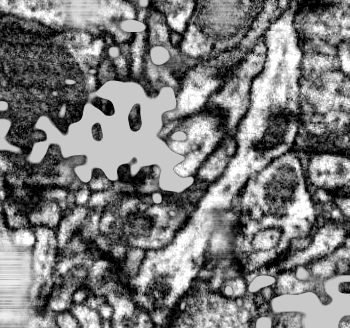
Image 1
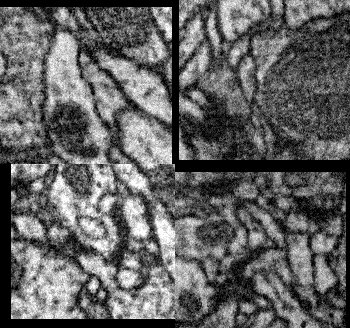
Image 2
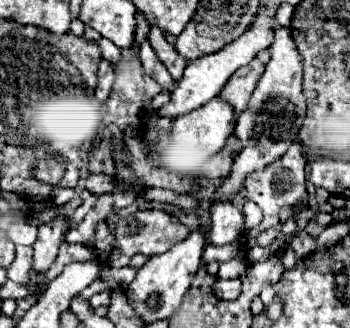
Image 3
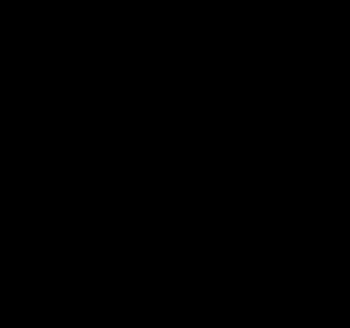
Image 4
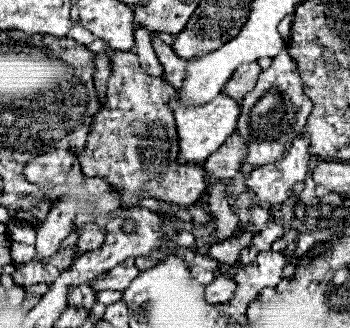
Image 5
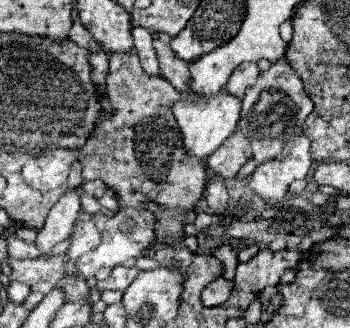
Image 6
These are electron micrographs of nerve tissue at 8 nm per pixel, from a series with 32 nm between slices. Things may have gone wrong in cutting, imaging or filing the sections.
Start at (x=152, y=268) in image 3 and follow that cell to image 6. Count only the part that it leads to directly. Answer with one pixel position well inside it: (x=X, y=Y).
(x=152, y=302)

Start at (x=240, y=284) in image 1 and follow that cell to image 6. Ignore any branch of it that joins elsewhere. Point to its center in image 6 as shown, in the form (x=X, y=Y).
(x=217, y=294)

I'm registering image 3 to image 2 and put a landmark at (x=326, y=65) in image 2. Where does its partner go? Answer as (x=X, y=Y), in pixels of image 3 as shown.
(x=26, y=69)

